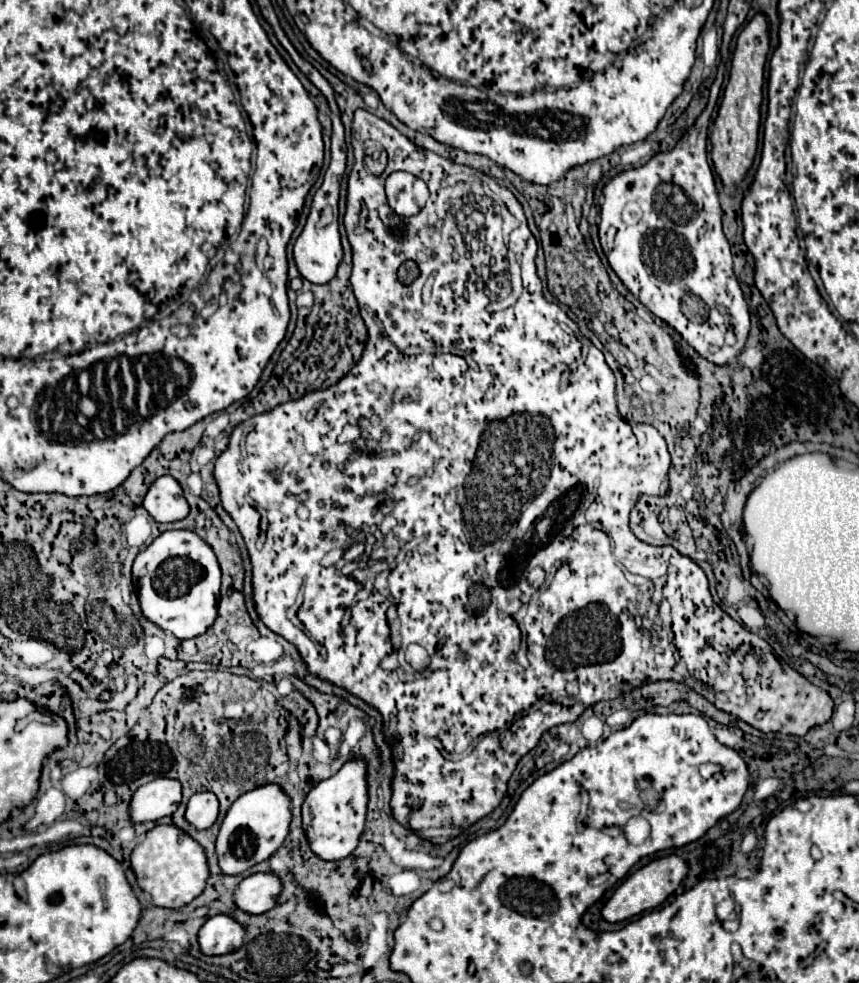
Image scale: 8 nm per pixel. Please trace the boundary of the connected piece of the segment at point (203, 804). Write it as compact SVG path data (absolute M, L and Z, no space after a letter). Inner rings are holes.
M199 792L199 794L193 794L189 798L185 818L197 830L211 828L215 824L217 816L219 816L219 800L217 800L215 794L211 794L211 792Z

